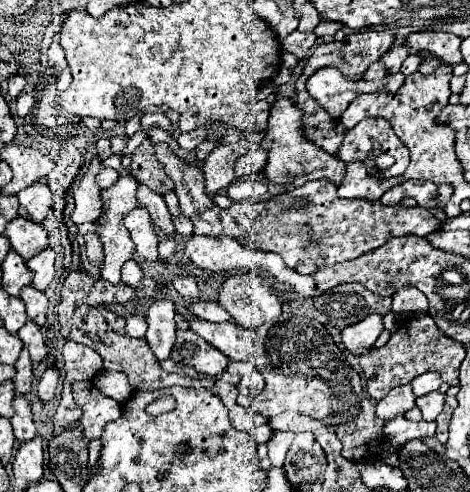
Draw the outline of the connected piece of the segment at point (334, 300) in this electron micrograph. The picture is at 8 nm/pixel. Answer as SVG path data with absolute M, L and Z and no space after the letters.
M341 284L315 298L315 308L327 314L335 328L343 330L373 312L383 316L389 314L391 298L367 296L367 290L361 284Z

